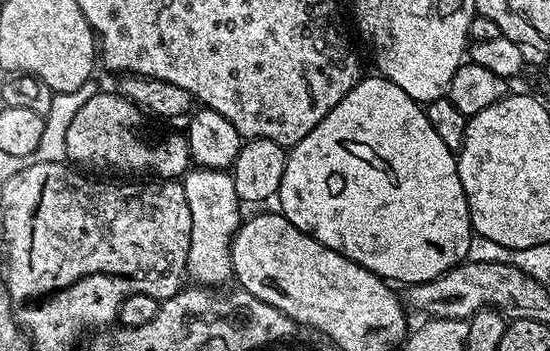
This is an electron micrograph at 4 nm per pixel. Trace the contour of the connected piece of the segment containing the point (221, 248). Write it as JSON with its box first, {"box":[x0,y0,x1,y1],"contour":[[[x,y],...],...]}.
{"box":[180,166,244,286],"contour":[[[194,166],[181,177],[180,182],[184,186],[184,198],[188,198],[188,210],[192,214],[192,238],[188,242],[186,263],[189,279],[202,286],[225,285],[222,283],[226,279],[229,281],[234,274],[230,243],[234,241],[238,225],[244,219],[234,177],[226,170]]]}

